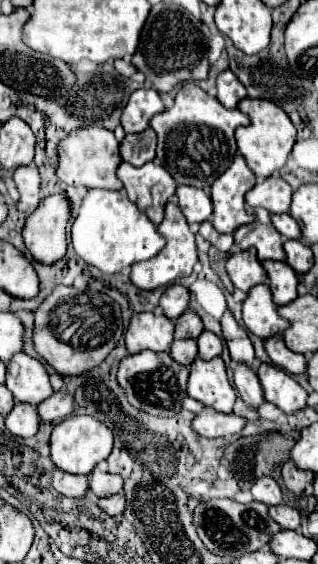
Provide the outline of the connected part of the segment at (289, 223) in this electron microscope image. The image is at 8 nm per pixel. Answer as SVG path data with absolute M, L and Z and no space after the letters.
M283 213L283 215L271 215L271 221L273 221L275 229L277 229L285 239L299 239L299 237L301 237L299 223L297 223L289 213Z

